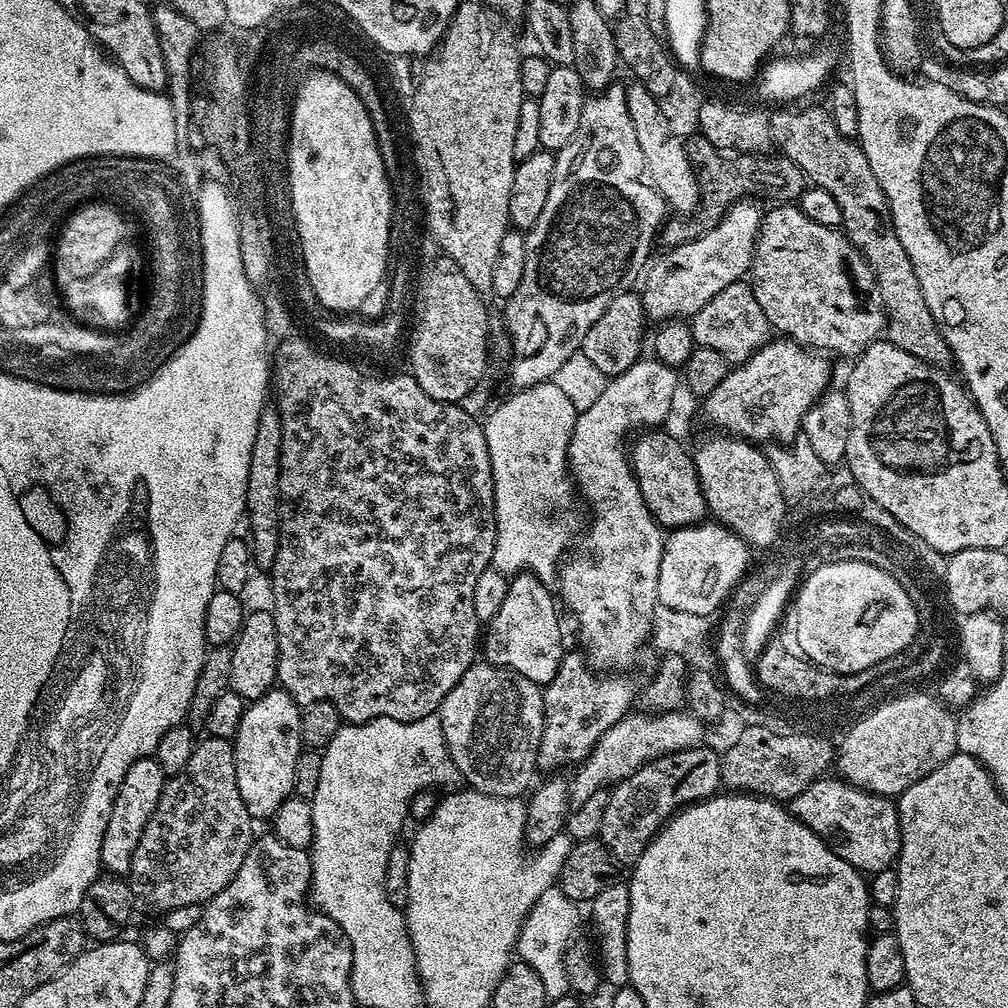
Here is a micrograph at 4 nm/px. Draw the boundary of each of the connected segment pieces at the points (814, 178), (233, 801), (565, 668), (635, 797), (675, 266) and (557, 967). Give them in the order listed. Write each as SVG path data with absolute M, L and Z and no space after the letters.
M808 106L771 113L773 145L783 156L790 158L794 166L801 168L815 187L826 190L834 202L838 202L838 210L842 210L842 231L849 242L860 250L876 281L876 292L886 317L886 339L926 364L944 366L952 360L952 352L940 324L934 314L930 314L930 306L926 306L926 298L922 298L918 274L914 274L906 246L898 242L888 200L878 178L874 178L874 170L870 170L870 162L863 148L853 137L839 133L827 107L804 107Z
M209 734L204 738L197 743L194 754L190 754L186 770L165 783L164 793L158 798L158 806L150 822L146 822L142 842L138 842L138 850L134 850L132 868L126 874L132 888L133 901L139 907L141 904L159 914L178 910L178 906L203 906L222 890L226 890L234 874L238 874L254 839L254 817L246 810L246 802L242 802L242 794L238 790L233 741Z
M565 651L552 680L543 685L544 725L542 738L536 755L536 767L541 773L556 774L567 764L579 765L591 754L594 746L610 726L623 716L629 715L628 708L638 696L628 680L607 680L607 675L597 674L579 651Z
M708 747L687 748L654 758L608 792L606 814L602 814L598 838L621 865L635 865L648 843L677 812L683 812L690 805L708 800L721 791L721 753Z
M741 202L735 204L730 211L710 231L704 232L696 240L686 242L677 248L669 248L663 254L657 255L647 265L642 276L642 299L644 302L644 314L649 321L671 322L677 318L691 318L718 294L718 290L726 290L735 280L744 280L749 275L752 266L752 251L756 248L756 236L760 233L760 221L762 208L756 202Z
M553 886L546 889L534 902L516 940L515 951L523 963L529 964L542 978L542 987L545 988L549 1001L569 995L568 979L566 978L566 962L564 956L568 952L569 944L573 943L576 927L580 924L580 912L577 901L566 898L566 894Z

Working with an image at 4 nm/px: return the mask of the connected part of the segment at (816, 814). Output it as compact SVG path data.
M843 778L815 780L802 794L798 794L790 802L790 811L811 832L818 834L824 843L838 858L842 858L850 866L854 866L861 874L880 872L883 868L895 865L900 854L900 814L897 805L889 797L880 796L876 792L868 792L865 788L855 788Z

